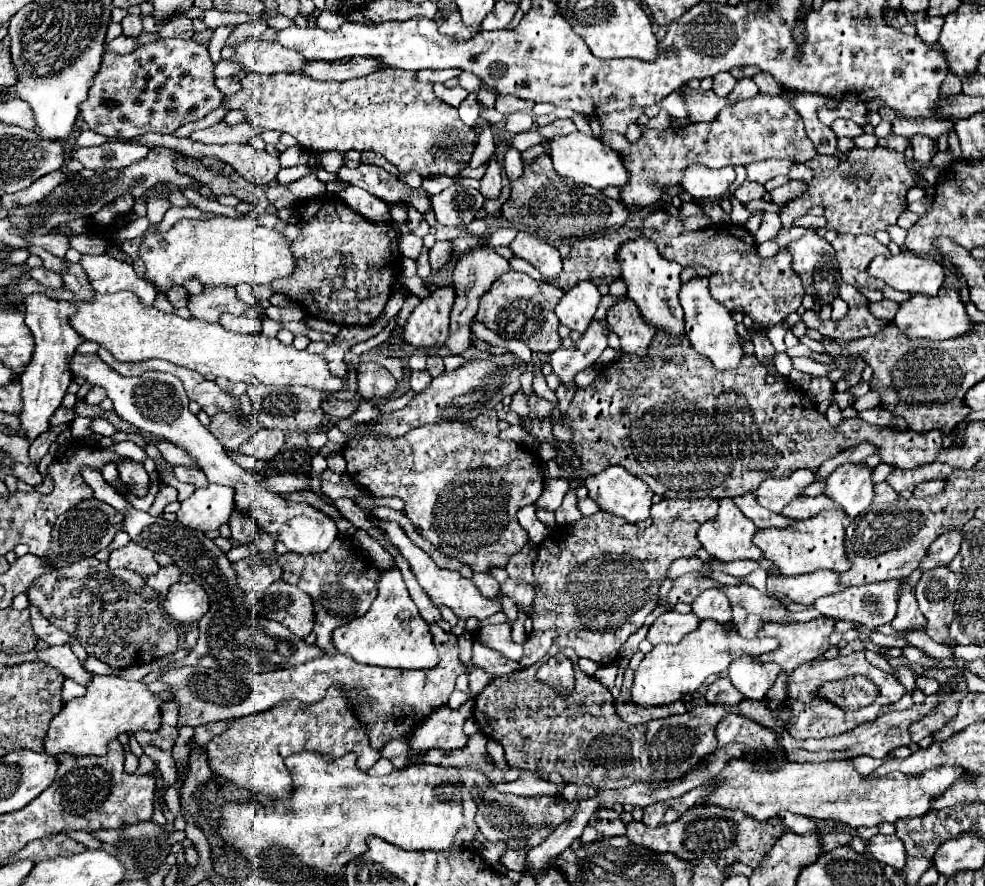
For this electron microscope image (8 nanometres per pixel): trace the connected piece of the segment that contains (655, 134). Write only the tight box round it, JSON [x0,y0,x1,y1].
[599,94,817,210]

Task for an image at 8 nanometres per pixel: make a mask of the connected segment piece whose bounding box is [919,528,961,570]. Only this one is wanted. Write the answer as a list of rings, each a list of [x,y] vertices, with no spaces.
[[[947,530],[943,532],[927,550],[925,558],[919,562],[919,566],[923,570],[931,570],[935,568],[935,564],[951,564],[951,560],[955,558],[955,554],[959,552],[959,544],[961,544],[961,532],[959,530]]]

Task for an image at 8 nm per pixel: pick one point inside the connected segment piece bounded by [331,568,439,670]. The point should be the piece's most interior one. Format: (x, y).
(392, 634)

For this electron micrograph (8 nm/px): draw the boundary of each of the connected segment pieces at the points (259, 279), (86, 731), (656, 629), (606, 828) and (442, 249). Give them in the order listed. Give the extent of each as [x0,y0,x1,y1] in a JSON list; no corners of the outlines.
[[139,216,295,292],[43,676,161,756],[647,612,699,646],[589,818,625,836],[428,242,457,272]]

